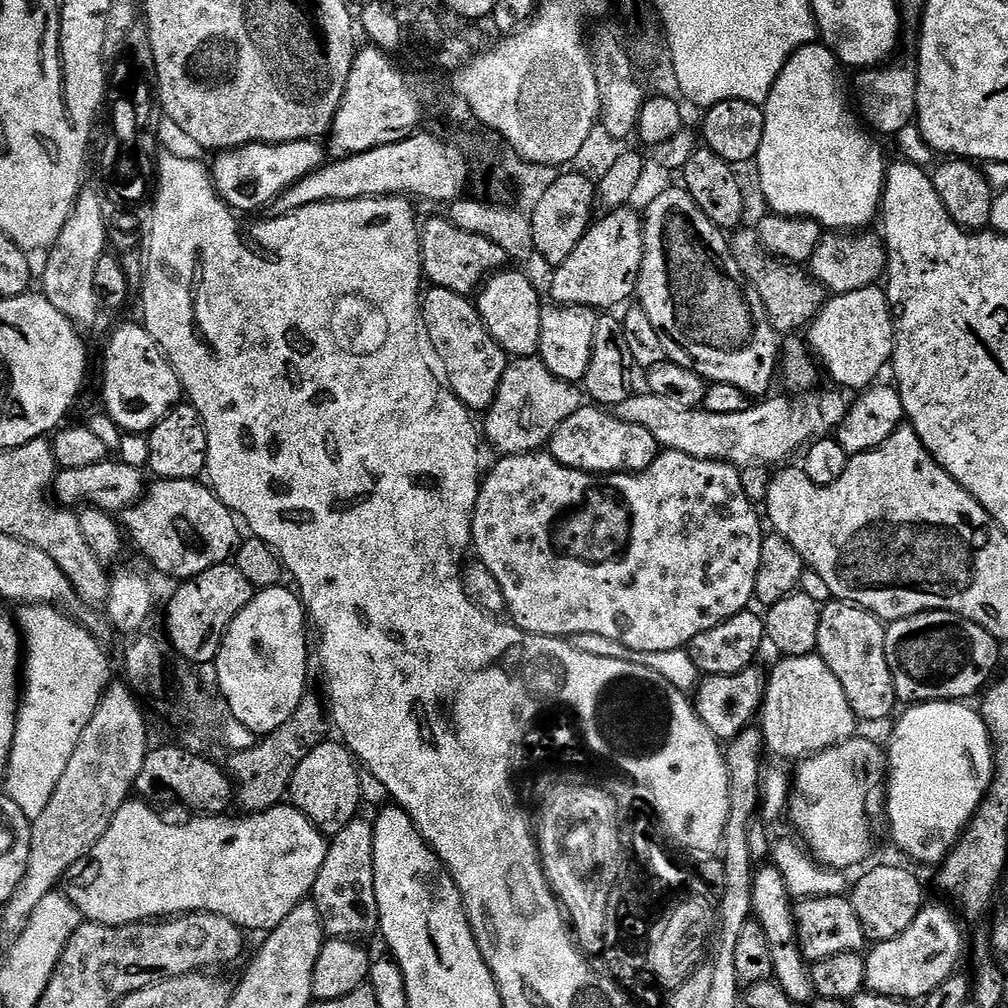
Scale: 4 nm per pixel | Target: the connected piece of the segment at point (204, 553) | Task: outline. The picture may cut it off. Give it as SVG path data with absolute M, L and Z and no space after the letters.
M157 479L155 483L140 501L122 512L123 529L130 538L132 534L141 554L162 575L175 582L189 580L198 574L206 574L206 570L214 566L229 563L242 543L236 513L231 512L211 487L199 479Z

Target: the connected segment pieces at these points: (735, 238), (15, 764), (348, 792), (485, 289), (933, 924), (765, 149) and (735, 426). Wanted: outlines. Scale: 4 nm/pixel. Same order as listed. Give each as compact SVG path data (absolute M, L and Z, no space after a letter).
M744 226L733 231L730 236L730 247L734 262L738 262L745 281L756 289L768 320L777 334L792 334L797 330L807 329L824 306L826 289L817 280L812 279L801 265L778 260L757 247L751 227Z
M29 604L19 609L18 628L22 633L22 648L26 655L22 660L22 699L20 713L16 716L16 733L8 755L8 772L2 777L3 795L9 796L22 809L30 821L37 820L62 779L66 762L74 755L82 730L94 718L100 700L110 683L108 656L103 652L101 641L93 638L71 616L50 604Z
M325 742L319 744L310 754L298 770L294 770L294 778L290 789L290 800L295 808L314 826L323 832L325 837L331 838L338 835L350 821L357 819L362 801L359 794L358 772L359 767L351 752L343 743Z
M505 270L489 276L479 289L474 303L486 330L509 357L532 358L540 351L542 301L535 286L522 273L512 271Z
M928 902L921 908L918 918L914 918L898 938L873 943L871 948L864 956L865 989L899 1000L920 1002L957 971L964 938L955 914L944 904Z
M823 42L802 46L788 59L770 90L768 101L762 106L762 146L754 169L760 175L760 192L775 215L804 216L818 221L824 230L864 230L875 216L877 219L882 208L886 159L850 107L849 93L848 96L844 93L844 84L840 81L841 68L840 61Z
M644 390L641 391L641 396L630 394L626 398L626 402L615 405L614 414L618 418L622 418L622 422L632 422L634 426L642 426L644 429L650 430L650 434L654 434L661 449L670 452L690 454L694 458L703 460L721 460L727 464L735 464L739 469L751 464L773 466L772 464L779 465L784 462L779 462L779 460L786 459L791 452L798 451L797 453L799 453L809 442L823 437L825 434L835 433L839 428L842 418L848 413L849 397L844 397L847 395L840 390L832 390L836 392L820 391L813 390L807 394L797 395L793 399L796 400L793 404L788 400L764 398L738 414L710 414L700 406L695 408L674 406L674 402L666 402L666 398L658 398Z

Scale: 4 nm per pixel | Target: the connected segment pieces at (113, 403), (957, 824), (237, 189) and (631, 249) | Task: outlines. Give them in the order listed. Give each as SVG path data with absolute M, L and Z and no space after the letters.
M143 323L124 324L108 340L104 348L104 408L108 416L124 428L125 433L138 432L147 434L152 431L158 422L162 422L171 414L173 408L181 403L182 389L180 379L174 370L174 366L164 357L164 352L154 342L154 338L144 329Z
M934 700L931 702L916 702L904 713L899 713L900 721L896 724L896 729L892 732L892 741L886 744L886 789L888 788L888 801L884 808L888 811L888 832L892 835L892 840L908 856L913 856L916 860L921 860L924 864L939 865L948 857L949 852L960 839L963 831L968 825L968 821L978 810L978 806L984 800L986 790L992 781L992 743L988 737L986 726L982 722L979 711L975 707L967 708L969 705L964 702L953 702L951 700Z
M319 139L299 140L298 142L282 142L281 144L247 144L242 148L234 148L221 152L211 161L210 171L216 181L216 191L219 192L229 208L237 213L260 212L271 209L272 203L279 198L294 182L302 182L306 174L314 174L326 162L326 148Z
M625 206L622 208L613 208L607 214L609 216L602 217L600 221L598 221L599 219L597 219L595 221L595 223L593 223L591 225L591 227L589 227L588 231L585 232L584 237L581 238L580 241L578 242L578 246L574 246L574 254L570 254L570 258L566 258L566 262L562 262L561 264L555 265L553 272L556 272L556 273L554 273L552 276L552 297L551 297L551 299L553 301L555 301L555 303L557 303L557 304L573 304L574 306L586 306L587 308L595 308L597 310L612 310L612 307L614 307L615 304L621 303L620 305L623 305L625 302L628 302L628 301L623 302L623 300L628 300L630 298L633 299L633 297L636 296L636 283L638 282L638 278L640 277L640 267L642 266L642 254L644 253L644 222L643 222L641 213L639 211L635 212L635 210L632 209L632 206Z

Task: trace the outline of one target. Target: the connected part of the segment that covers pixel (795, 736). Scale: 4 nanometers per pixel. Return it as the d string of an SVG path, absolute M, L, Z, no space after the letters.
M785 656L777 661L776 669L767 673L768 688L764 692L764 706L758 720L769 753L785 756L791 762L799 762L805 756L813 756L815 752L832 748L835 744L841 744L843 740L853 739L857 735L858 721L852 713L850 702L846 702L846 690L842 690L842 682L834 678L830 666L826 666L820 656Z

